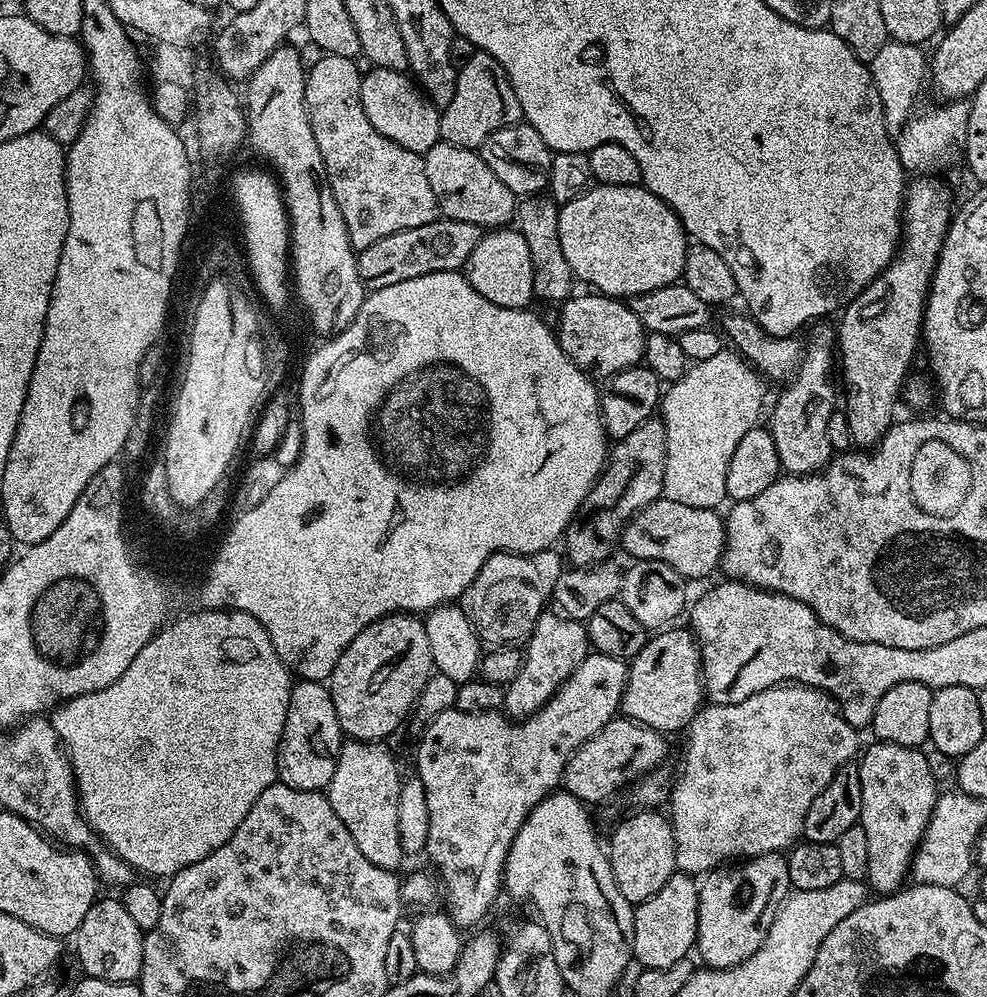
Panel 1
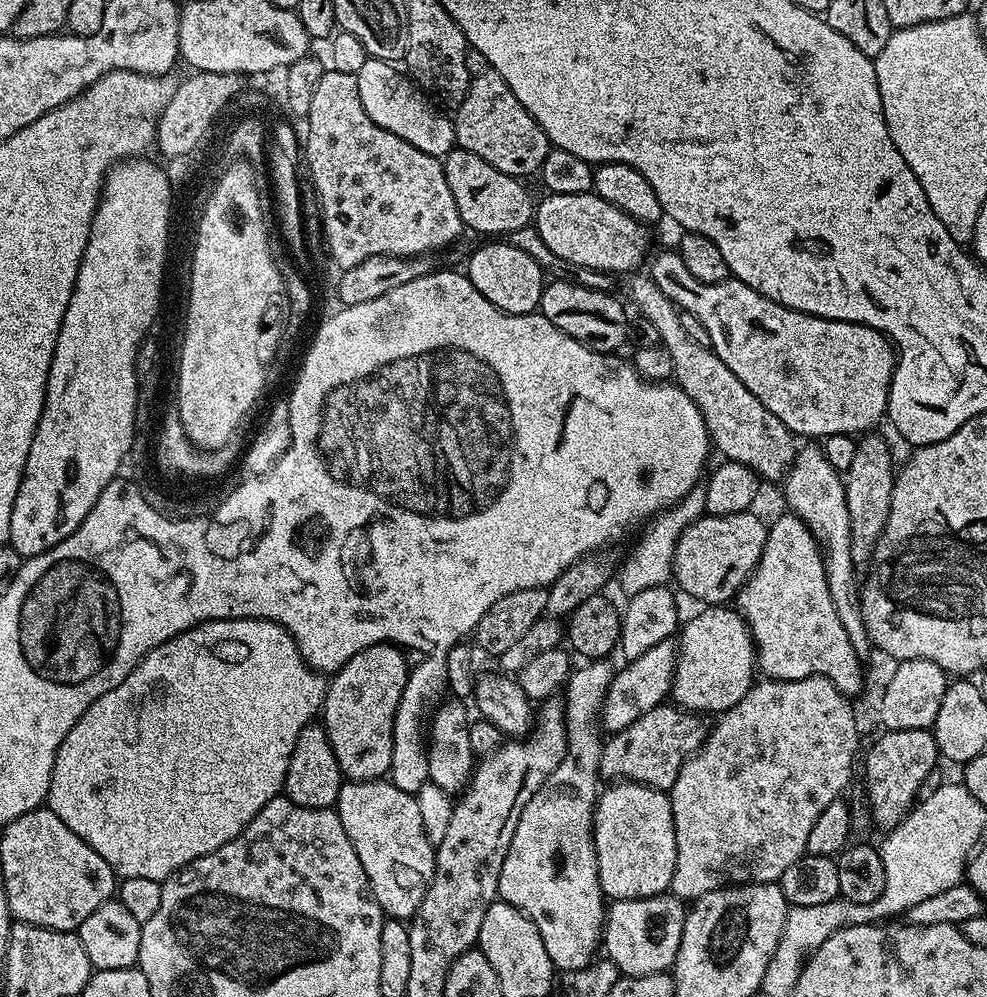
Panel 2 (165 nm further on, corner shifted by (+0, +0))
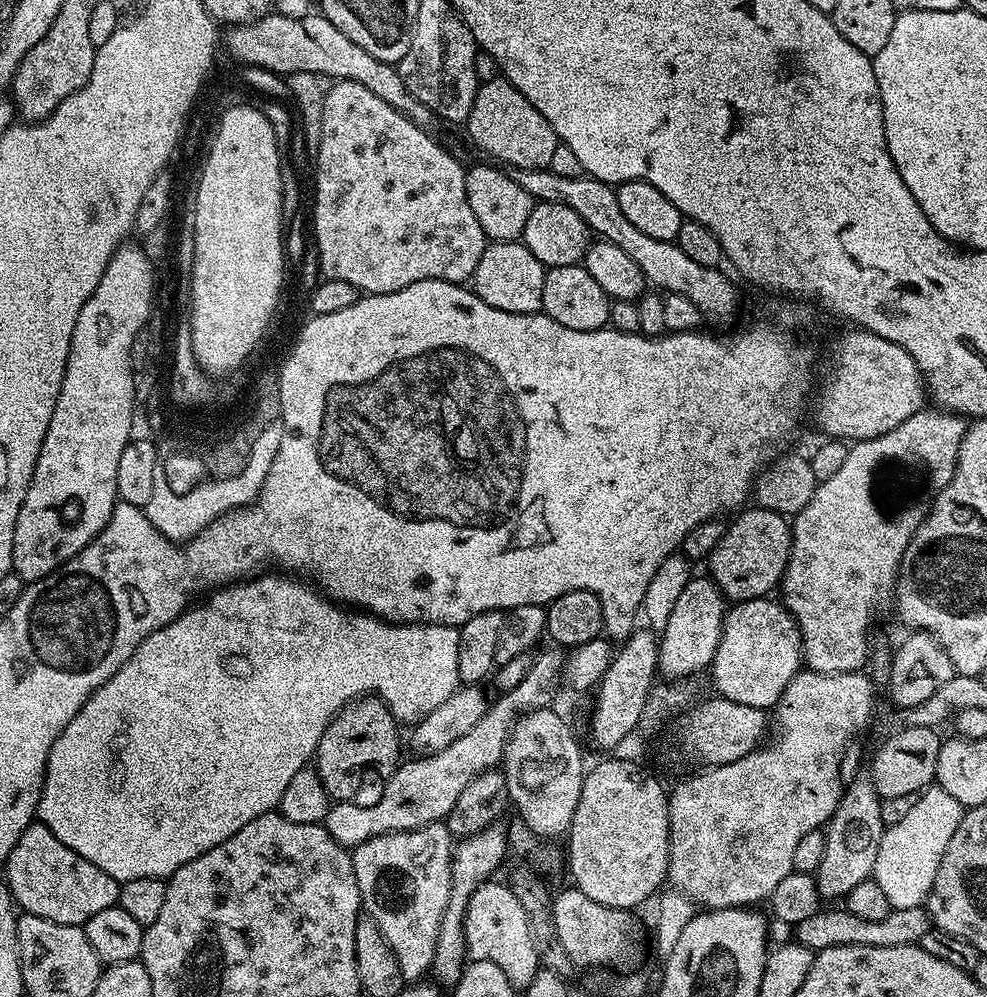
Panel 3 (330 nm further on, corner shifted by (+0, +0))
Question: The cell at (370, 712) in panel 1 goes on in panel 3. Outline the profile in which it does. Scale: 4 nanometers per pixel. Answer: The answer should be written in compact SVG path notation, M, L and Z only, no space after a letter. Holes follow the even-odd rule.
M361 696L344 707L326 726L322 738L316 747L314 767L326 786L328 795L336 802L352 802L357 799L360 787L364 784L364 775L368 768L376 767L381 777L387 778L401 763L400 744L402 748L401 729L379 696Z

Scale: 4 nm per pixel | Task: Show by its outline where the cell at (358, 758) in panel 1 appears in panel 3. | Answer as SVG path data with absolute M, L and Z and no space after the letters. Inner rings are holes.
M444 822L404 832L384 833L351 849L354 878L358 878L363 911L374 918L378 930L382 930L382 938L386 938L390 950L394 950L394 958L398 958L398 970L402 970L405 981L423 981L431 971L434 946L438 942L438 926L442 926L442 914L446 914L446 904L450 902L453 851L454 837Z

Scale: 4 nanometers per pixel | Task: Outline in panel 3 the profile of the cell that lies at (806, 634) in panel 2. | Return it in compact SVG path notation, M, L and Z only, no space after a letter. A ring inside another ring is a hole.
M943 410L928 411L915 412L910 418L906 418L906 422L902 422L902 426L894 426L894 430L886 430L886 434L882 434L878 438L855 441L849 447L846 462L838 469L838 474L819 481L814 490L814 498L810 498L808 505L791 521L792 549L788 555L788 565L784 571L782 581L782 589L784 588L782 603L787 608L788 613L800 625L800 641L804 643L802 660L809 672L821 672L822 674L859 672L867 665L870 655L868 627L872 624L871 618L868 617L868 608L874 607L875 604L884 604L887 600L889 603L893 599L896 591L896 577L900 575L900 563L906 554L906 546L910 546L918 526L928 517L928 510L931 508L934 499L933 494L943 490L954 478L954 470L958 462L958 450L962 446L962 438L966 427L965 417Z

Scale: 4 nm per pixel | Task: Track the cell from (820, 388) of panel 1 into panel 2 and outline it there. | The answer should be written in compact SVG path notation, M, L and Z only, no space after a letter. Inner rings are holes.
M808 442L804 449L797 451L792 458L792 465L788 468L788 474L782 481L784 487L784 500L788 503L787 511L798 517L802 523L812 532L816 544L820 548L820 556L824 559L826 570L826 586L830 586L830 598L834 598L834 610L838 614L838 622L842 622L842 630L846 630L846 638L850 638L850 646L854 646L854 654L861 662L868 662L874 653L874 645L864 623L862 622L860 600L856 572L858 565L852 561L852 523L850 514L846 510L846 498L844 497L844 482L841 473L836 472L830 462L826 462L823 447Z

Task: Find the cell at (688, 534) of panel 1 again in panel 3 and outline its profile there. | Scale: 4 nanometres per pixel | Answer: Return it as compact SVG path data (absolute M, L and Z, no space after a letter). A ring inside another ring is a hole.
M759 506L745 507L736 518L725 527L724 537L706 557L706 572L729 601L759 600L784 579L792 549L792 530L785 517Z

